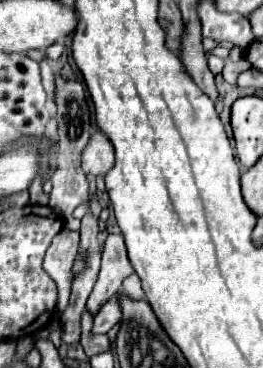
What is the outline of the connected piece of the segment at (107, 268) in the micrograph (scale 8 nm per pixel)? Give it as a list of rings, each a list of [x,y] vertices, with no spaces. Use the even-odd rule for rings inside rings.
[[[109,235],[103,245],[103,261],[99,279],[87,299],[87,311],[95,317],[95,313],[105,305],[113,293],[121,289],[123,279],[133,273],[133,265],[127,257],[127,249],[121,235]]]

